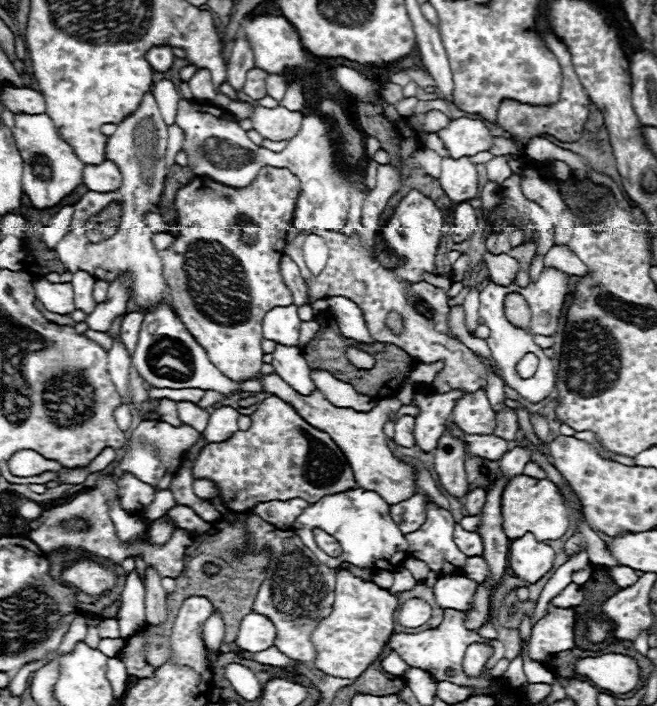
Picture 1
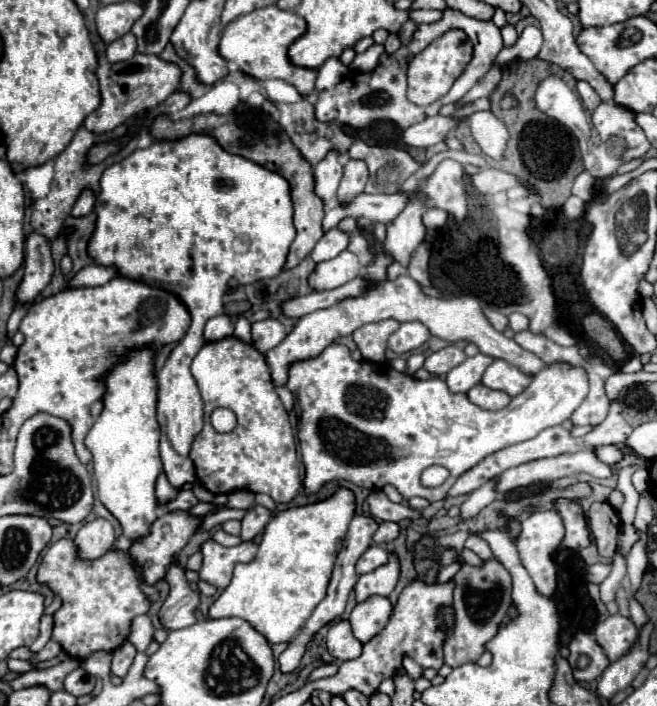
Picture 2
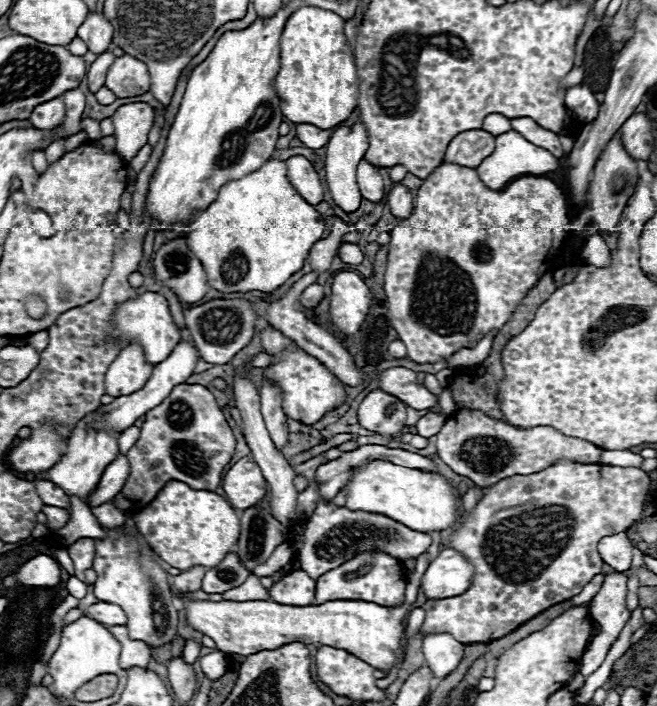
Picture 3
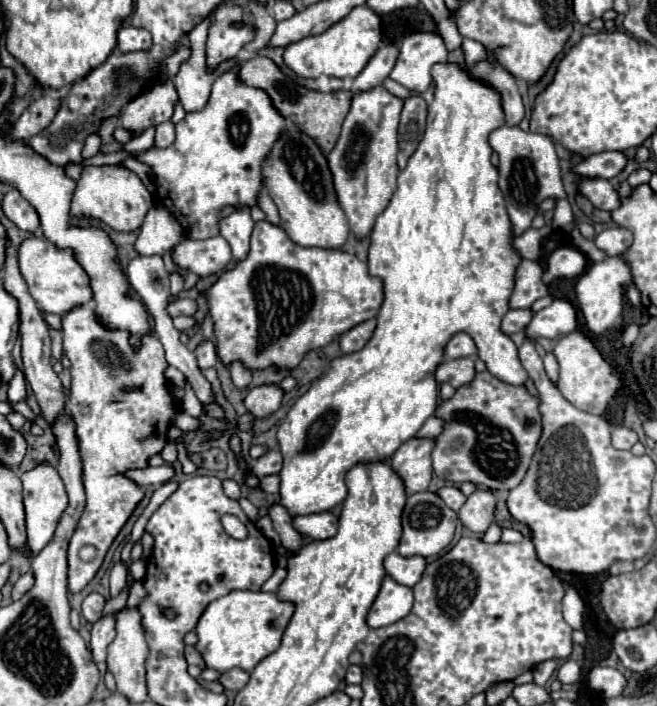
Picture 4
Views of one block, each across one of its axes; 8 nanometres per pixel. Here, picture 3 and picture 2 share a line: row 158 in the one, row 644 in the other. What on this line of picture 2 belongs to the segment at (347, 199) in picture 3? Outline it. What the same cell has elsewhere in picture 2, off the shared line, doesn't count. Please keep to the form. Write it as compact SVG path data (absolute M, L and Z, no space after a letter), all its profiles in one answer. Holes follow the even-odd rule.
M340 620L330 626L328 638L326 638L326 648L336 660L354 660L362 654L362 644L354 638L352 628L346 620Z

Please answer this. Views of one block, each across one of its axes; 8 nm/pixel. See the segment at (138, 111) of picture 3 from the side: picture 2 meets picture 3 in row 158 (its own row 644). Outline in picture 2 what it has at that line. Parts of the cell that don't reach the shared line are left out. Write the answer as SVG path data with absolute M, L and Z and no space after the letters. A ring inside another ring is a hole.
M124 642L114 654L112 654L112 674L124 678L132 660L136 656L136 648L130 642Z

